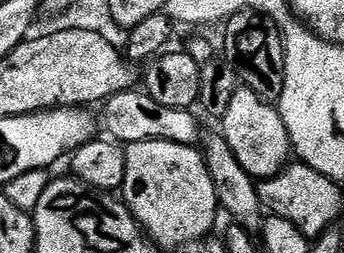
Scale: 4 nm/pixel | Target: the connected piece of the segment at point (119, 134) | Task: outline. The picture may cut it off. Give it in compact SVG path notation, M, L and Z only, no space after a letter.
M129 91L119 93L103 102L100 113L100 125L105 129L107 136L125 146L139 141L173 141L179 145L195 146L201 140L200 125L196 122L195 112L192 109L171 109L162 107L147 92Z

